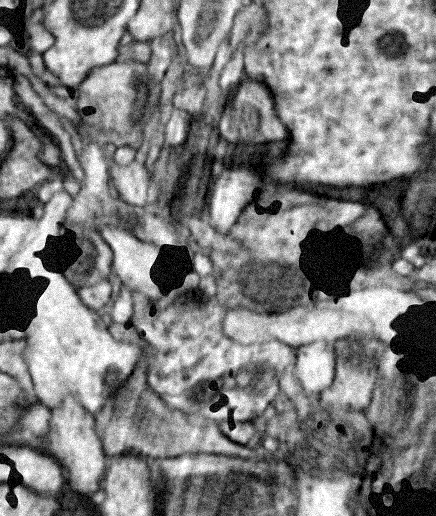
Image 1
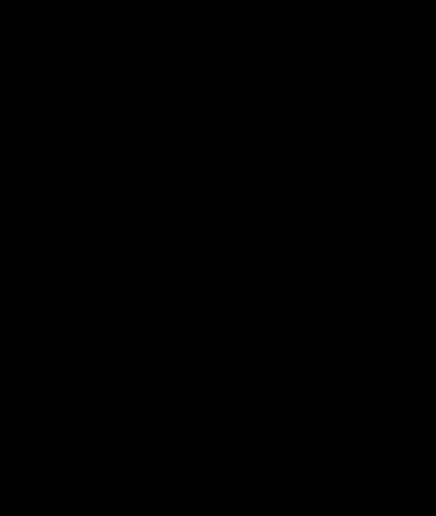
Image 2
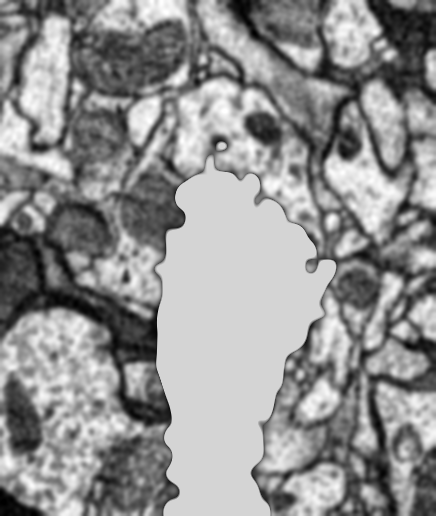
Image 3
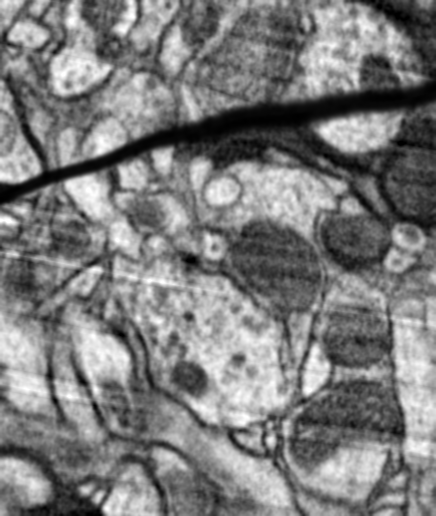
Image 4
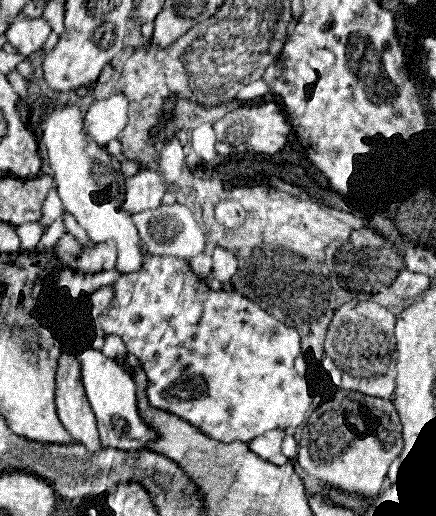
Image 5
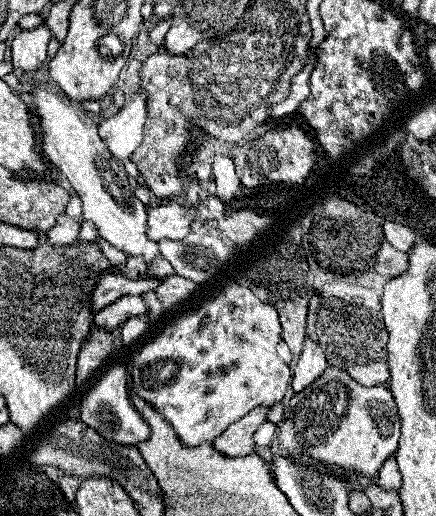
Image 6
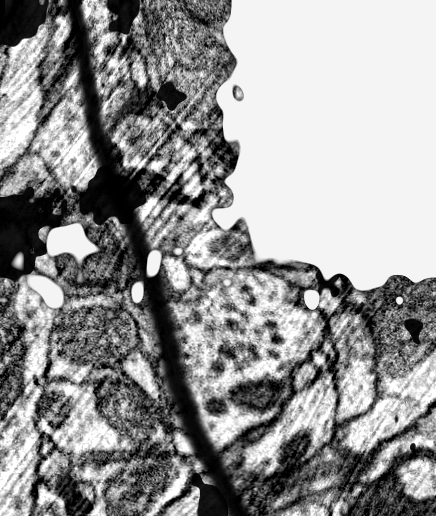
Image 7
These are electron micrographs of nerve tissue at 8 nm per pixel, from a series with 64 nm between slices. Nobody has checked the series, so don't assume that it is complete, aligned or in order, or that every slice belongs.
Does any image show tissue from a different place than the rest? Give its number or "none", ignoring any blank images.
none

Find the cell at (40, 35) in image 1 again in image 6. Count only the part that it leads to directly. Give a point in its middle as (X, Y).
(58, 23)

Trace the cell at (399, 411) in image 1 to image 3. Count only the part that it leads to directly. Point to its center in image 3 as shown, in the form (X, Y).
(77, 89)

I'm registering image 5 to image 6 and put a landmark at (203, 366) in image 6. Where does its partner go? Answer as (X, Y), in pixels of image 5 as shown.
(226, 383)

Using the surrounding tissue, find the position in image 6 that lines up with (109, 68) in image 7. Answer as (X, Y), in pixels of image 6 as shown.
(336, 86)

